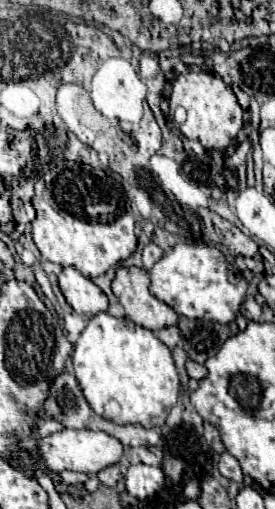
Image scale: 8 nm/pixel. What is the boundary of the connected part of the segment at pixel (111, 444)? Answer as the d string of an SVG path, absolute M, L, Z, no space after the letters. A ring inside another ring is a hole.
M60 430L60 432L40 438L36 452L42 460L42 466L50 472L60 474L62 470L74 470L74 472L98 474L106 466L112 466L120 460L122 444L116 438L100 430Z

